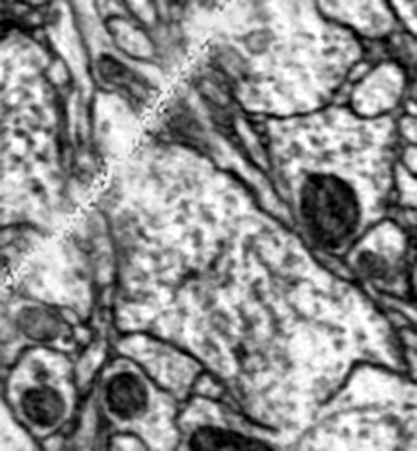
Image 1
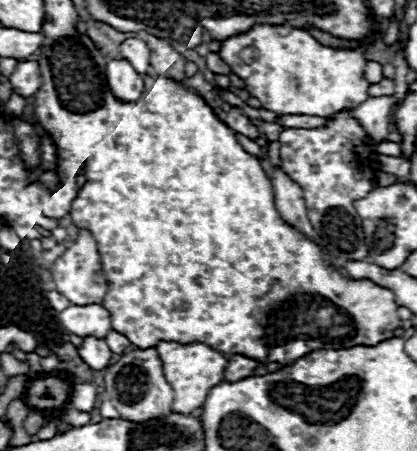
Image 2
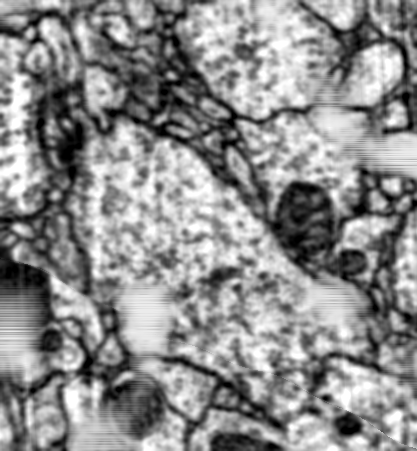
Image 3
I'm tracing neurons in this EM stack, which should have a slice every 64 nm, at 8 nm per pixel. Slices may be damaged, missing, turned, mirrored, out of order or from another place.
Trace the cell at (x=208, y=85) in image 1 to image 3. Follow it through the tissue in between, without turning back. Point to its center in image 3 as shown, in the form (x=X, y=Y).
(x=217, y=110)

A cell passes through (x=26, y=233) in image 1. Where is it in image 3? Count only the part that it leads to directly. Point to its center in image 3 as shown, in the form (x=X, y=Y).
(x=22, y=227)

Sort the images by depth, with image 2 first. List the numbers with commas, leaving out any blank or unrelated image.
2, 3, 1

